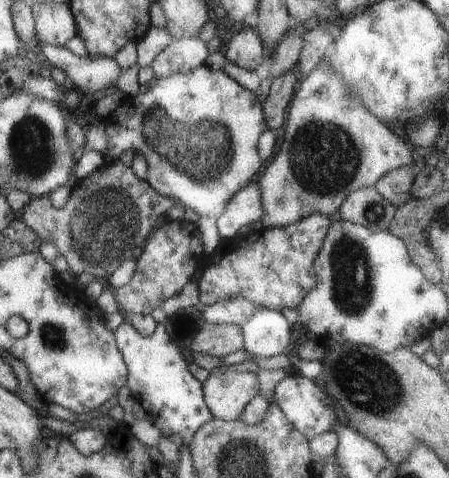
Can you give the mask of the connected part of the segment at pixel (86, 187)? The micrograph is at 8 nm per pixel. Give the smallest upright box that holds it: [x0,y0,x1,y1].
[17,159,178,282]

